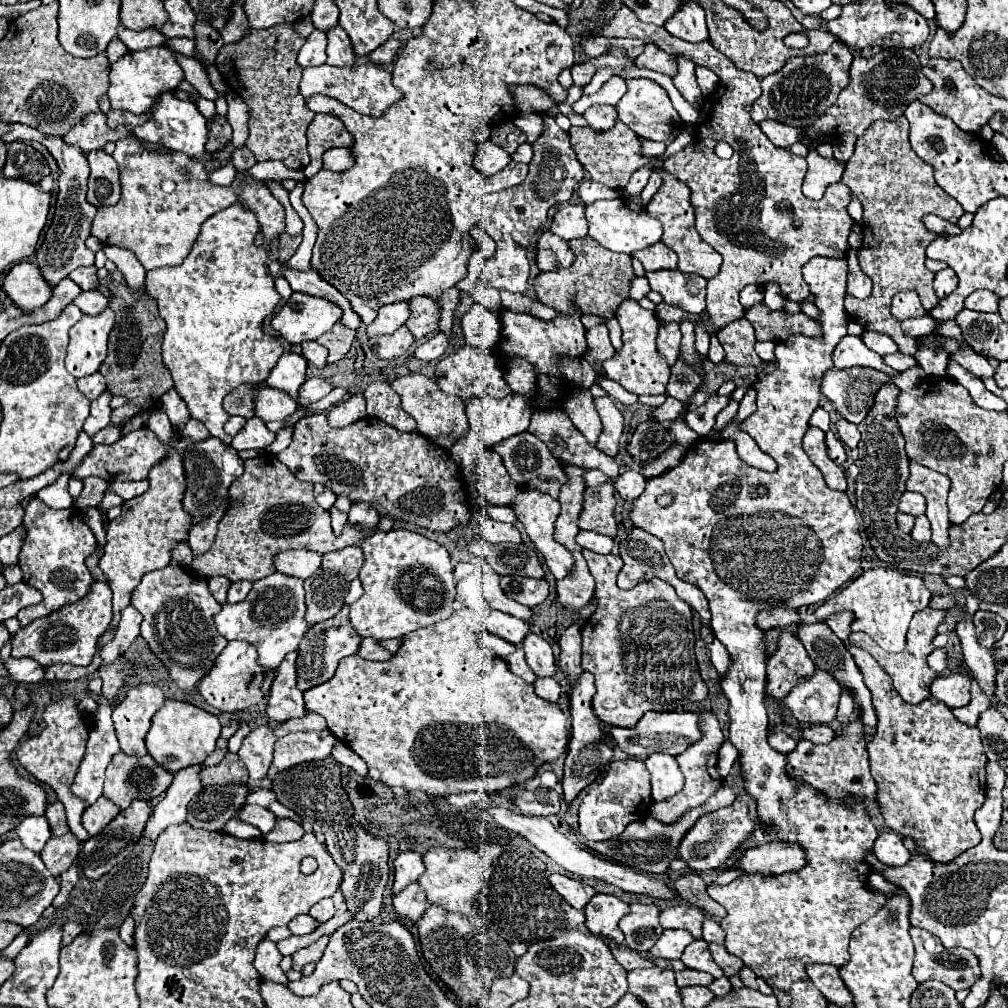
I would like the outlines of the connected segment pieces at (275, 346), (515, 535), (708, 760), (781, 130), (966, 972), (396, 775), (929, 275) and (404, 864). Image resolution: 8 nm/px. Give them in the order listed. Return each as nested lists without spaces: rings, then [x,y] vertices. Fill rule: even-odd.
[[[241,202],[217,212],[203,222],[191,254],[179,266],[167,266],[147,272],[147,290],[159,304],[159,314],[167,324],[163,340],[163,362],[175,380],[177,394],[187,402],[191,418],[201,420],[211,436],[231,444],[231,436],[223,432],[229,414],[223,410],[223,398],[243,382],[265,382],[285,346],[279,338],[265,334],[263,320],[273,314],[281,296],[275,290],[275,278],[267,268],[267,250],[253,244],[259,222]]]
[[[485,518],[479,522],[477,534],[483,536],[487,542],[513,542],[519,544],[521,542],[521,534],[513,524],[505,524],[505,522],[497,522],[491,518]]]
[[[699,710],[697,714],[699,714],[699,728],[703,728],[703,738],[701,738],[699,742],[691,744],[683,754],[675,756],[675,760],[677,760],[677,764],[679,764],[683,776],[685,776],[685,786],[683,786],[683,790],[681,790],[677,796],[673,796],[673,798],[669,798],[669,800],[665,800],[665,802],[659,802],[659,804],[655,802],[655,804],[651,804],[651,808],[649,808],[649,814],[651,814],[653,818],[657,818],[659,822],[663,822],[663,824],[675,822],[675,820],[681,818],[687,810],[701,806],[701,804],[705,802],[705,798],[713,796],[715,790],[717,790],[719,784],[721,784],[721,776],[719,776],[717,770],[715,770],[717,754],[719,754],[719,748],[721,748],[721,744],[723,744],[721,726],[719,726],[715,714],[711,714],[711,712]]]
[[[763,120],[761,124],[761,130],[765,132],[765,136],[779,148],[787,148],[791,144],[797,142],[799,138],[799,130],[793,128],[793,126],[787,126],[787,124],[781,124],[777,120]]]
[[[911,928],[911,938],[915,944],[915,964],[913,964],[913,976],[917,982],[925,980],[941,980],[953,990],[971,988],[979,980],[979,960],[971,950],[965,948],[945,948],[935,934],[923,930],[923,928]]]
[[[459,608],[451,614],[451,618],[437,622],[435,626],[427,626],[421,630],[415,630],[411,634],[405,634],[405,644],[401,646],[401,650],[387,662],[371,662],[371,660],[363,660],[357,654],[343,658],[339,662],[339,668],[335,672],[335,676],[331,680],[327,680],[325,684],[313,686],[311,690],[303,692],[305,694],[305,710],[307,712],[315,712],[321,714],[327,720],[327,728],[341,740],[345,742],[349,748],[353,748],[371,768],[377,768],[381,772],[379,780],[387,786],[401,786],[407,792],[411,790],[421,790],[425,794],[437,794],[437,796],[449,796],[455,792],[499,792],[507,786],[515,786],[515,784],[523,784],[525,780],[529,780],[533,776],[533,766],[541,766],[541,764],[551,764],[555,762],[567,748],[567,738],[569,738],[569,728],[567,728],[567,716],[561,712],[561,708],[557,704],[551,704],[543,698],[539,698],[533,692],[533,684],[523,682],[523,678],[515,676],[507,664],[491,654],[487,648],[483,648],[477,642],[479,632],[483,632],[483,618],[479,614],[475,614],[469,608]]]
[[[905,116],[897,120],[878,120],[857,138],[855,154],[843,170],[843,184],[863,202],[863,244],[857,252],[861,270],[871,278],[873,292],[865,300],[846,295],[844,306],[865,330],[877,330],[891,336],[903,354],[914,356],[917,340],[901,330],[901,322],[891,314],[891,298],[895,292],[915,290],[923,302],[923,308],[931,312],[939,298],[933,290],[935,274],[925,268],[925,248],[947,232],[931,232],[923,224],[925,214],[941,216],[943,220],[957,224],[965,210],[943,188],[937,186],[931,166],[927,166],[909,144],[909,122]]]
[[[401,852],[395,860],[393,892],[403,890],[423,874],[423,856],[419,852]]]

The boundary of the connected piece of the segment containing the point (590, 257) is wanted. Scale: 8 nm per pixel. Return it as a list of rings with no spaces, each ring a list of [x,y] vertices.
[[[589,236],[581,240],[571,240],[569,246],[575,252],[575,264],[571,268],[541,272],[535,278],[535,290],[539,300],[561,314],[571,314],[571,306],[575,306],[581,314],[593,314],[605,320],[615,318],[615,310],[623,300],[629,298],[629,288],[635,278],[631,256],[611,252],[593,242],[593,238]]]

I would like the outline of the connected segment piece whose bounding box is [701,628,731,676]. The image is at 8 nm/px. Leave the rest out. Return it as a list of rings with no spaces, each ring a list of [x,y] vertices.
[[[703,628],[701,634],[703,634],[705,642],[707,642],[711,664],[715,666],[715,670],[719,672],[719,676],[727,674],[727,664],[731,664],[731,654],[727,654],[727,648],[717,638],[713,638],[713,634],[711,634],[709,628]]]

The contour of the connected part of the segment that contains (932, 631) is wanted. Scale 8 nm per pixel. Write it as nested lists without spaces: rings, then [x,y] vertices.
[[[925,608],[925,610],[921,610],[919,614],[915,614],[913,620],[911,620],[909,632],[907,632],[907,646],[905,646],[905,650],[899,652],[899,654],[889,654],[889,652],[881,650],[881,648],[879,648],[867,634],[863,634],[863,632],[853,632],[853,634],[849,636],[849,640],[851,640],[853,644],[861,646],[863,650],[867,650],[867,652],[881,664],[881,668],[891,676],[895,690],[899,692],[899,696],[901,696],[907,704],[919,704],[919,702],[923,702],[927,696],[931,698],[929,686],[931,686],[931,682],[939,676],[935,670],[929,668],[927,656],[935,650],[935,646],[933,646],[931,642],[933,642],[933,638],[937,636],[937,628],[939,628],[939,624],[941,624],[943,620],[945,620],[945,610]]]

